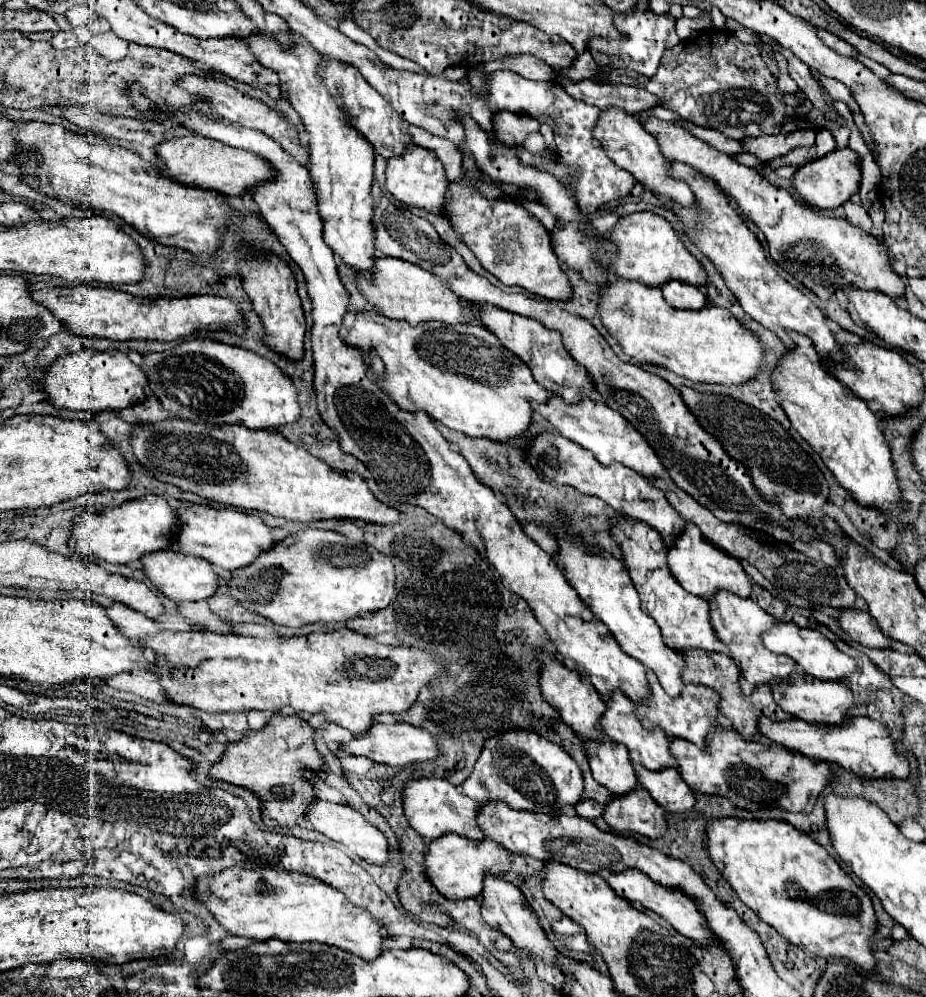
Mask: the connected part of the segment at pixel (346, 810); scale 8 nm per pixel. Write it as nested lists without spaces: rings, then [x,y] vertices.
[[[318,801],[312,809],[308,809],[306,819],[314,825],[316,831],[346,845],[352,853],[356,853],[366,863],[384,865],[390,857],[390,843],[388,843],[386,835],[374,823],[370,823],[358,809],[354,809],[350,805],[336,805],[336,803],[328,803],[328,801]]]

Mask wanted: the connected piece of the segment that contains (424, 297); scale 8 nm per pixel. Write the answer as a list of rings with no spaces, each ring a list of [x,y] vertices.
[[[380,255],[376,259],[374,269],[370,269],[368,273],[358,273],[358,285],[362,293],[368,297],[368,301],[374,303],[382,311],[382,315],[390,319],[408,321],[410,325],[418,325],[422,321],[442,321],[446,325],[466,323],[466,325],[484,327],[478,309],[474,309],[464,299],[460,299],[450,289],[450,283],[446,279],[436,277],[434,273],[428,273],[426,269],[412,265],[404,259]]]

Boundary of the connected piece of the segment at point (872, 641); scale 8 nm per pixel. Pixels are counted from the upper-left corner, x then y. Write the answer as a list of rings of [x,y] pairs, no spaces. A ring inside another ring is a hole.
[[[844,609],[842,617],[838,619],[840,627],[858,643],[862,643],[868,649],[890,649],[894,639],[886,637],[876,621],[872,621],[872,615],[858,609]]]

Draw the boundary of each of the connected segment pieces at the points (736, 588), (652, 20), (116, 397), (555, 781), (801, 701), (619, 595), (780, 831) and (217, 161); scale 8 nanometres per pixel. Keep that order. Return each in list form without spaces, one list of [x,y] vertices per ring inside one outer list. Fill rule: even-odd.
[[[688,523],[688,529],[684,529],[684,533],[680,535],[680,541],[676,541],[676,545],[668,551],[668,565],[672,575],[676,577],[676,581],[692,595],[698,595],[706,601],[714,599],[716,593],[720,589],[732,591],[738,597],[746,599],[752,593],[752,581],[746,575],[746,571],[742,569],[740,561],[716,547],[712,547],[700,533],[700,529],[696,529],[694,525]]]
[[[634,13],[632,17],[616,17],[616,27],[620,29],[620,33],[628,33],[628,41],[616,41],[616,43],[614,41],[588,41],[588,49],[594,57],[612,55],[608,65],[614,69],[622,67],[622,69],[630,69],[640,75],[652,77],[656,75],[660,67],[662,53],[680,43],[680,37],[676,35],[676,29],[674,29],[674,17],[670,13],[664,13],[664,15]],[[618,53],[620,53],[620,59],[618,59]]]
[[[84,349],[80,353],[70,353],[64,357],[58,357],[58,361],[52,363],[52,367],[46,371],[44,379],[44,391],[48,391],[48,401],[56,407],[64,407],[70,411],[120,411],[126,407],[132,407],[136,403],[142,403],[146,399],[146,387],[148,377],[144,369],[128,359],[122,351],[96,351],[96,349]]]
[[[512,731],[512,733],[504,733],[504,735],[496,735],[488,739],[488,745],[484,745],[480,761],[476,761],[472,775],[462,783],[462,791],[480,805],[486,805],[490,801],[502,801],[512,809],[558,815],[564,809],[564,805],[574,807],[576,803],[584,799],[584,777],[576,761],[556,743],[546,741],[538,733]]]
[[[798,669],[788,681],[772,683],[772,691],[776,703],[786,711],[800,717],[824,717],[824,719],[804,719],[804,721],[820,721],[824,725],[840,725],[848,717],[848,709],[854,705],[854,693],[842,681],[820,681],[802,669]]]
[[[558,525],[558,533],[560,533],[558,557],[566,565],[566,579],[578,591],[580,599],[612,631],[612,635],[618,641],[618,645],[622,647],[622,651],[626,651],[630,657],[638,659],[646,669],[652,669],[656,673],[660,685],[664,687],[664,691],[670,697],[678,697],[686,685],[682,681],[686,661],[680,653],[676,653],[674,649],[668,649],[668,645],[664,645],[662,633],[660,633],[656,621],[646,611],[642,611],[638,591],[634,589],[634,583],[632,583],[628,571],[624,569],[624,565],[618,559],[614,559],[612,555],[608,555],[606,551],[602,551],[602,553],[582,551],[582,545],[578,545],[578,541],[570,541],[564,537],[562,525]]]
[[[720,819],[708,825],[708,853],[720,873],[728,879],[740,901],[748,905],[762,921],[772,925],[792,945],[804,949],[814,957],[824,959],[848,959],[866,971],[876,969],[872,951],[872,937],[878,929],[872,901],[864,889],[860,889],[828,855],[820,843],[804,835],[796,827],[784,821],[746,821],[746,819]]]
[[[186,135],[186,137],[164,141],[156,145],[156,157],[158,157],[156,169],[160,175],[170,177],[188,187],[212,189],[230,197],[238,197],[242,195],[242,191],[248,191],[254,185],[272,177],[268,163],[262,157],[256,157],[254,153],[248,153],[242,149],[226,147],[224,143],[202,137],[202,135]]]

